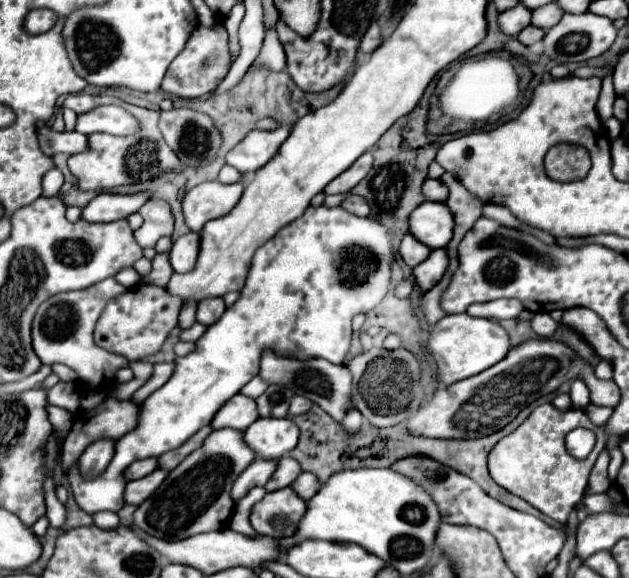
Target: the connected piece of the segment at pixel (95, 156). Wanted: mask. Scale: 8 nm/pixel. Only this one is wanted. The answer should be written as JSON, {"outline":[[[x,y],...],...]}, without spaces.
{"outline":[[[72,94],[64,100],[66,108],[72,108],[76,114],[84,114],[100,104],[118,104],[124,106],[128,112],[132,112],[140,122],[142,122],[142,130],[134,136],[110,136],[110,134],[92,134],[88,136],[88,150],[74,154],[68,158],[68,168],[72,172],[72,176],[78,180],[78,190],[108,190],[108,188],[116,188],[116,186],[126,186],[126,184],[138,184],[138,182],[148,182],[154,178],[160,178],[164,172],[168,170],[180,170],[182,164],[176,158],[176,154],[168,148],[168,144],[164,142],[160,130],[158,130],[158,118],[160,112],[154,110],[146,110],[146,108],[138,108],[132,104],[122,102],[116,96],[106,96],[106,94],[98,94],[98,96],[88,96],[88,94]]]}

